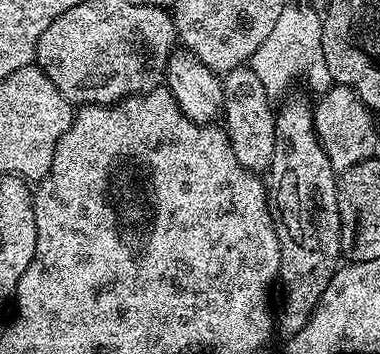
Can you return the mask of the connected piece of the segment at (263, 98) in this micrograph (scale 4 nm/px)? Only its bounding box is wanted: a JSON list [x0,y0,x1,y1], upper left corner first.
[222,65,276,172]

